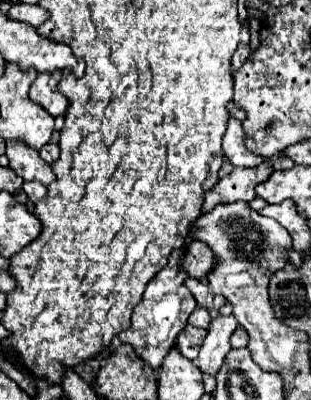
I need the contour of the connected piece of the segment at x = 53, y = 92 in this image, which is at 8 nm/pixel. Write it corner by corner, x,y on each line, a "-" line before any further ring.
61,70
41,72
31,84
29,98
43,106
51,116
63,116
67,112
69,100
57,90
57,82
61,80

